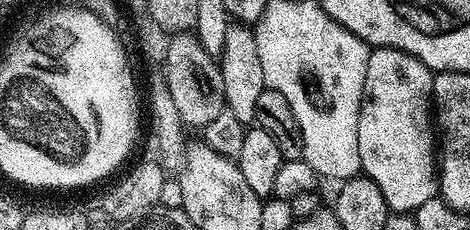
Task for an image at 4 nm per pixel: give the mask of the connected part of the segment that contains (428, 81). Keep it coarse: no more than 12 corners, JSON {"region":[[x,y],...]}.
{"region":[[373,48],[359,110],[362,173],[393,214],[439,192],[434,79]]}

